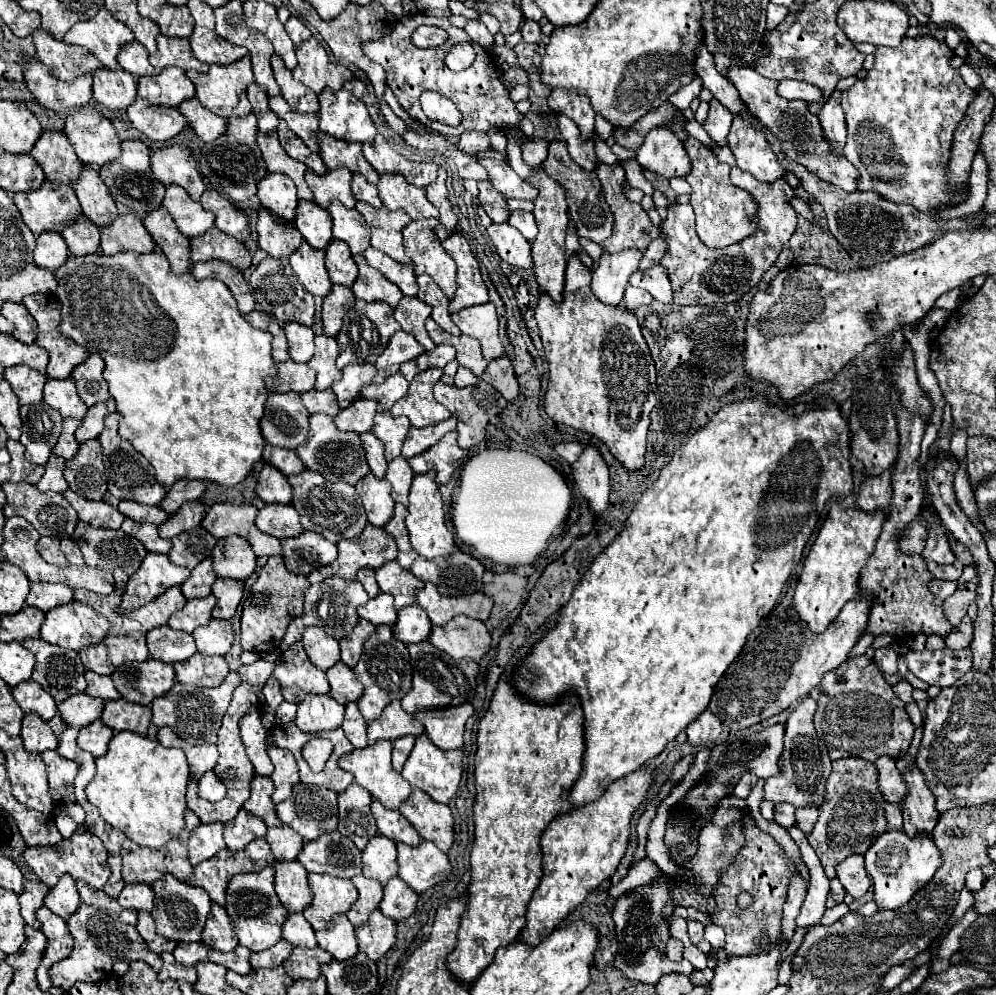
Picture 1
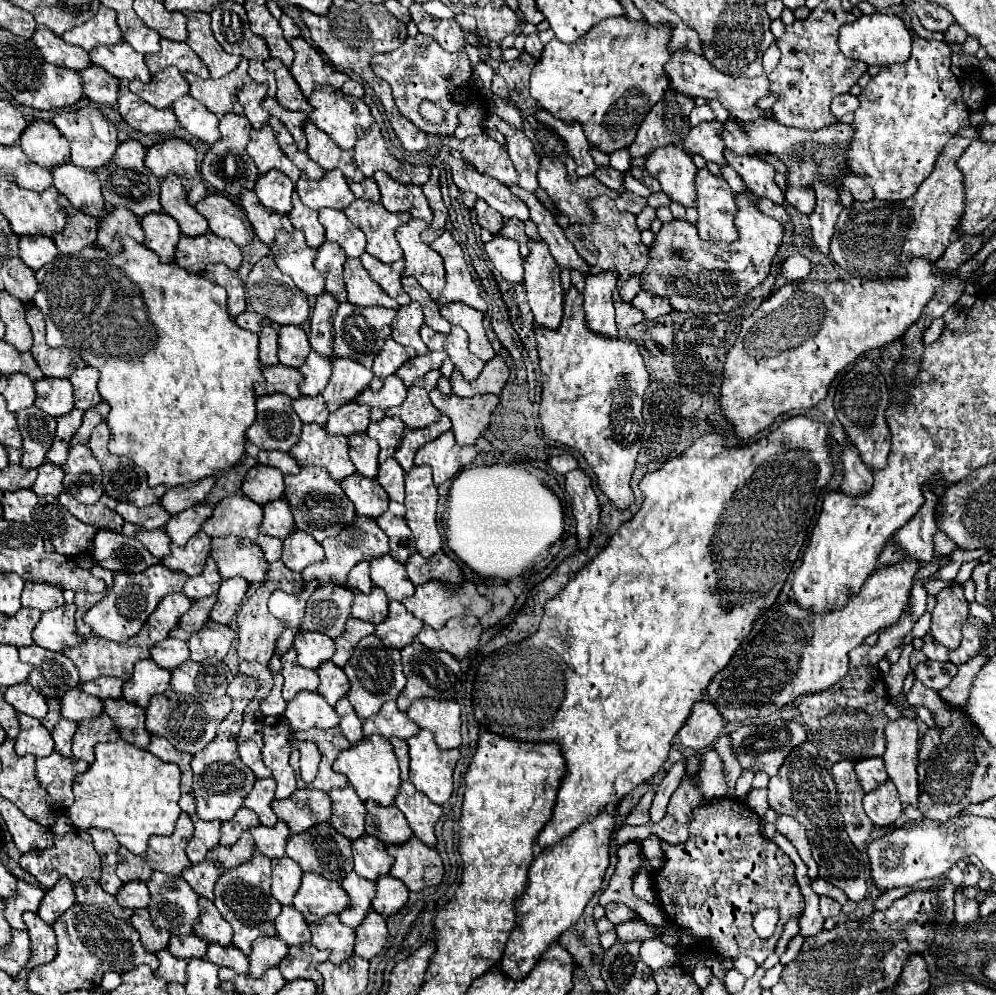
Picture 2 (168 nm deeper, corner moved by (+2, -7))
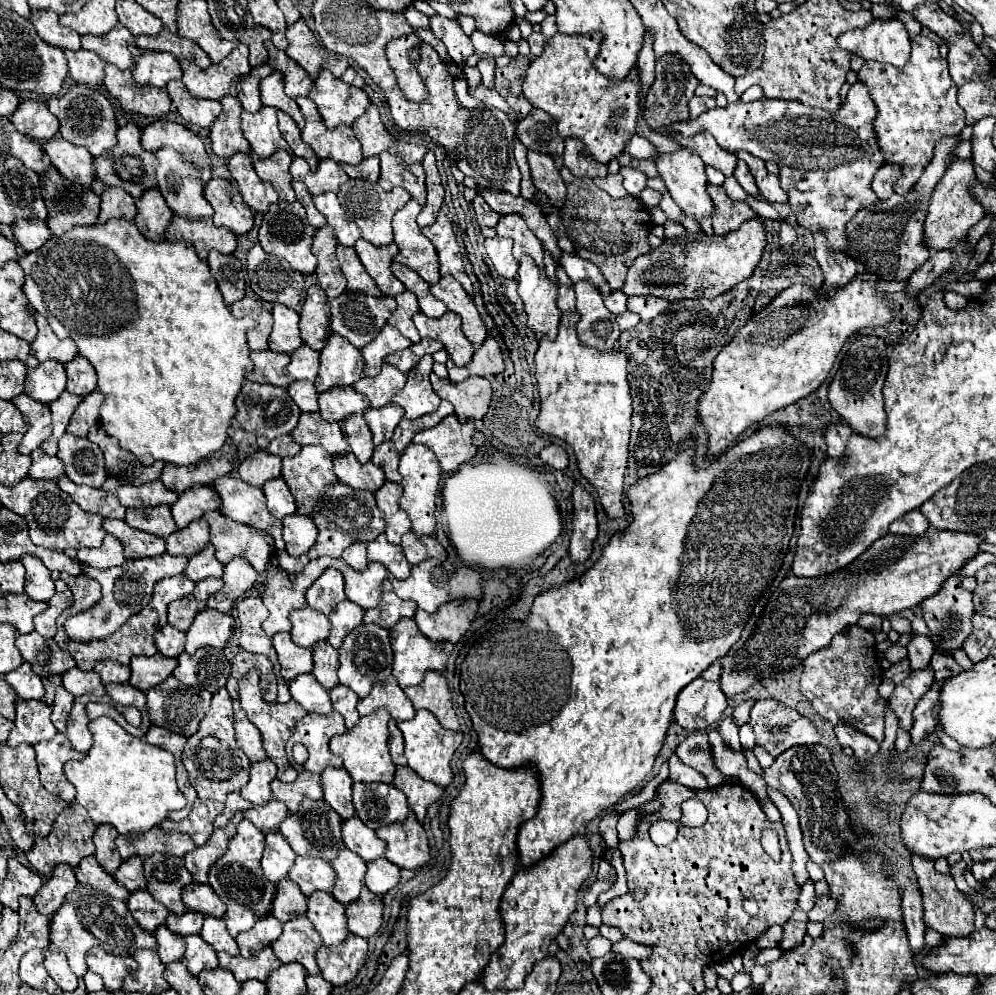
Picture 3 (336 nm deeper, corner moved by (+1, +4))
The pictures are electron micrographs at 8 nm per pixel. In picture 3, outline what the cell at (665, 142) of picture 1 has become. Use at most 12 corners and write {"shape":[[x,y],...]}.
{"shape":[[684,147],[656,167],[686,215],[710,215],[704,161]]}

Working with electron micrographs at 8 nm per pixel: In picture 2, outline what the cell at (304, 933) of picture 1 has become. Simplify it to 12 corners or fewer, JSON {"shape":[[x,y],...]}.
{"shape":[[283,906],[275,920],[281,940],[307,944],[309,924],[295,906]]}

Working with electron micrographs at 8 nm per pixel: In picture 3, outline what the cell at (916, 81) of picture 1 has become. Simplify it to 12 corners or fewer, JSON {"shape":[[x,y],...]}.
{"shape":[[912,39],[910,71],[866,61],[884,163],[906,195],[934,143],[966,125],[940,47]]}

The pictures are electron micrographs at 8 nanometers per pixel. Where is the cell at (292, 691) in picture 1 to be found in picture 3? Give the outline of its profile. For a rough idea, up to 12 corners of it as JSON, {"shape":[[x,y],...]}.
{"shape":[[276,633],[280,673],[292,681],[312,671],[312,651],[298,647],[290,633]]}

